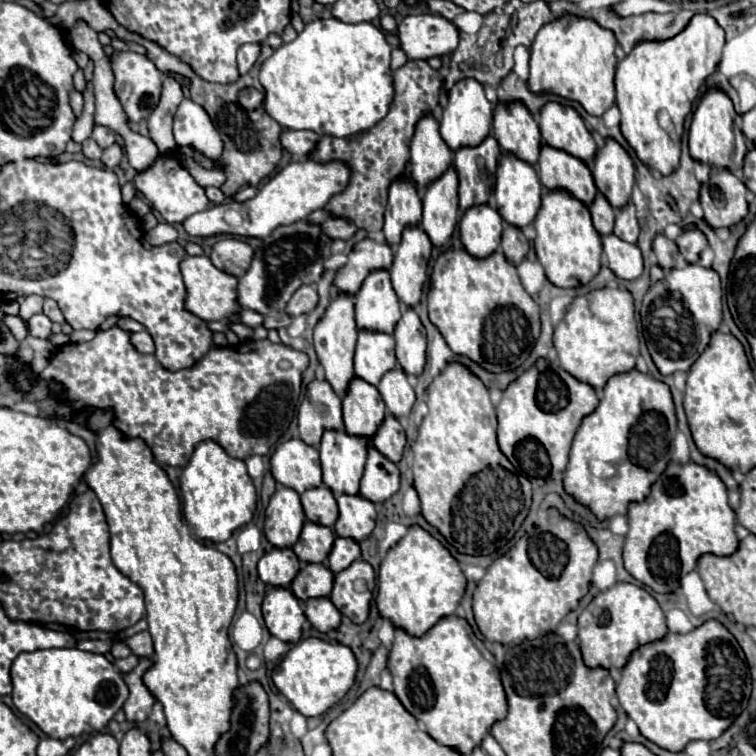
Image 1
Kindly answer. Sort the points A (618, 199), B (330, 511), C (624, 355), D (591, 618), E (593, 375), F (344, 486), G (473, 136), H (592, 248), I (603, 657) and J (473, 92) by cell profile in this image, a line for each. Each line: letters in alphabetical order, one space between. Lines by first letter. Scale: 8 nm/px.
A
B
C E
D I
F
G J
H

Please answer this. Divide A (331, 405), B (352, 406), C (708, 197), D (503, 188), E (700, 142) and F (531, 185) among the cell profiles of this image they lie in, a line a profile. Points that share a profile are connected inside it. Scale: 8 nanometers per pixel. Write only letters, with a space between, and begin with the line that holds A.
A
B
C
D F
E

